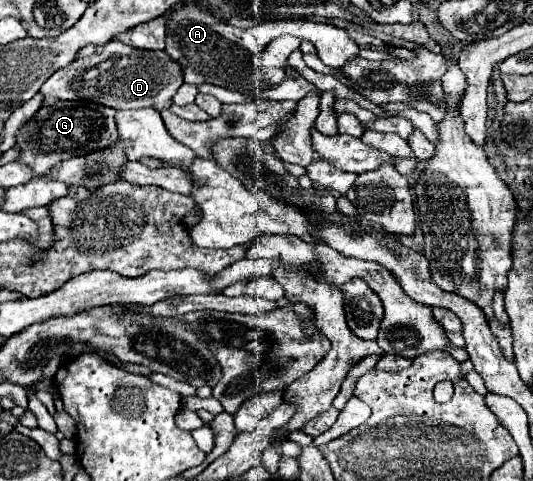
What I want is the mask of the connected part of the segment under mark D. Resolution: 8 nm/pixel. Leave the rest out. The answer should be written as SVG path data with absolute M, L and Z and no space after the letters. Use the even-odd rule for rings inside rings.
M114 40L96 48L94 54L78 58L70 66L52 74L40 90L42 94L54 94L62 100L88 100L118 110L154 108L162 112L172 106L172 96L180 86L182 70L178 70L178 64L170 62L164 52L138 50Z

